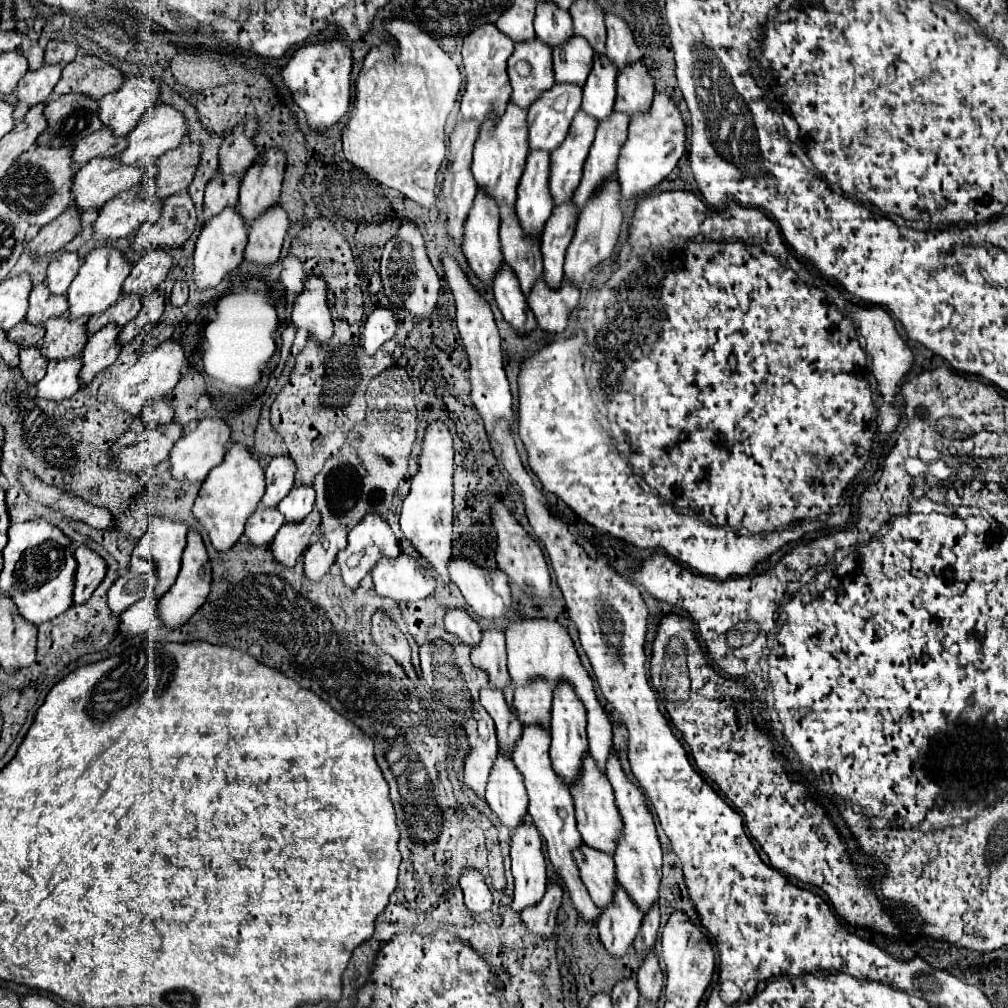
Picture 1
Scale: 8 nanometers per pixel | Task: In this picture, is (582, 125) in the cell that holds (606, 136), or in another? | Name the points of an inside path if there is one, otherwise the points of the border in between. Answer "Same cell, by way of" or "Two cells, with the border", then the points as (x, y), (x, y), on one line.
Two cells, with the border (572, 201), (575, 190), (578, 189), (581, 183), (584, 163), (589, 155), (591, 144), (593, 144), (595, 139), (599, 121)

